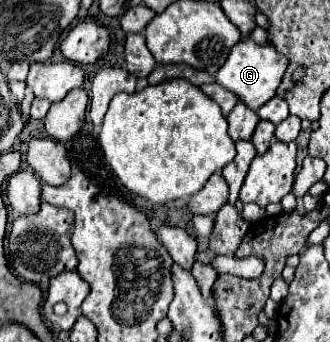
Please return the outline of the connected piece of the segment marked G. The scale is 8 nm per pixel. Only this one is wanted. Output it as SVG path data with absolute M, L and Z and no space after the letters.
M241 40L231 48L225 64L219 68L217 82L223 88L231 90L247 108L259 110L265 102L269 102L275 96L275 90L281 84L287 66L289 60L283 54L279 54L271 44L255 44L253 40Z

